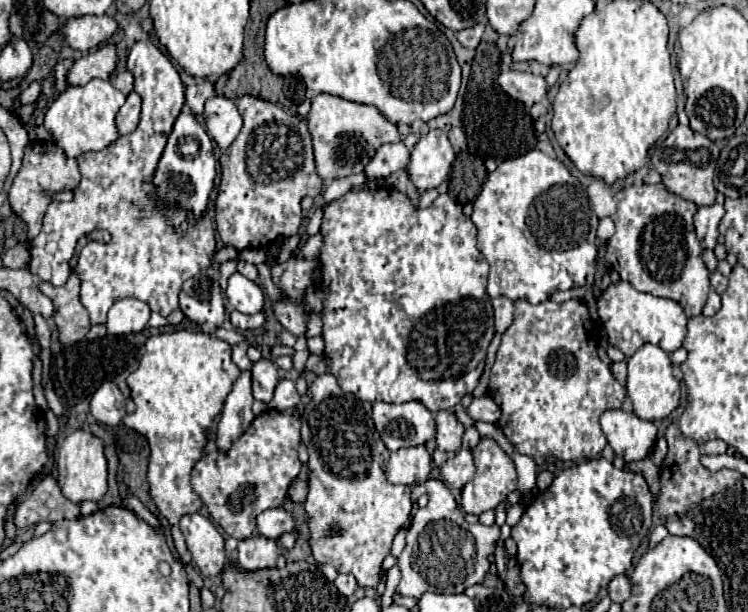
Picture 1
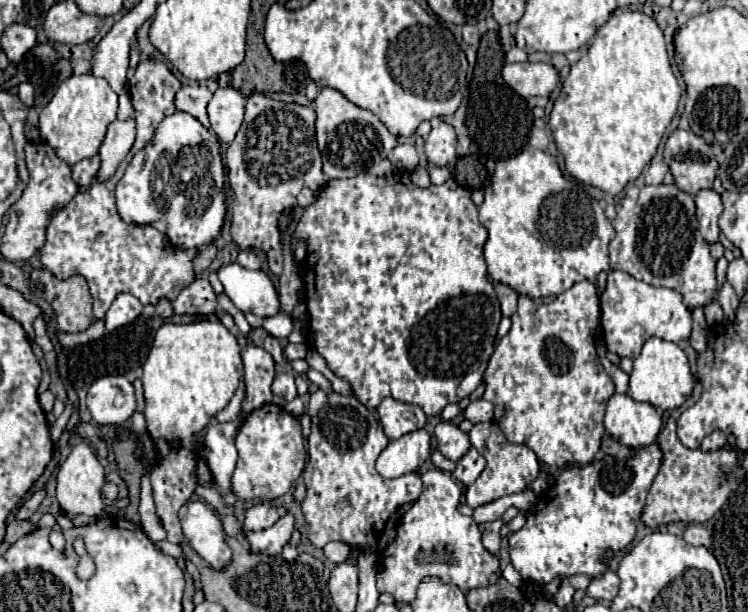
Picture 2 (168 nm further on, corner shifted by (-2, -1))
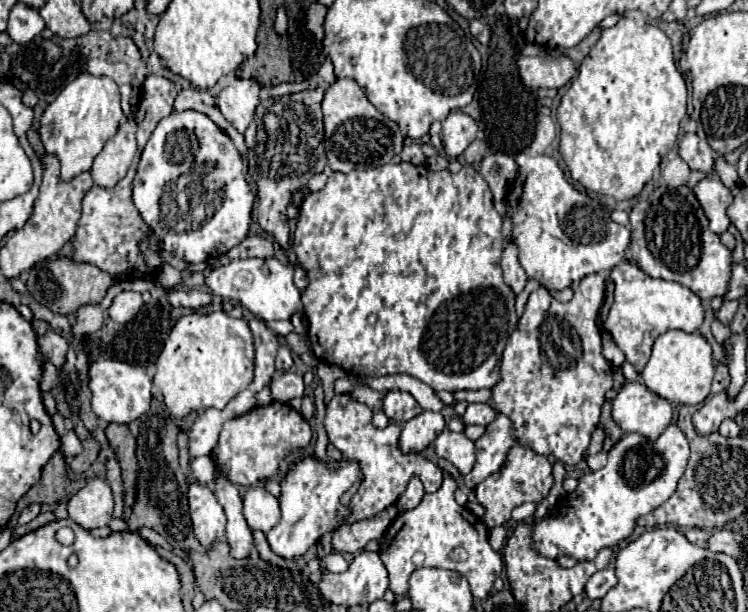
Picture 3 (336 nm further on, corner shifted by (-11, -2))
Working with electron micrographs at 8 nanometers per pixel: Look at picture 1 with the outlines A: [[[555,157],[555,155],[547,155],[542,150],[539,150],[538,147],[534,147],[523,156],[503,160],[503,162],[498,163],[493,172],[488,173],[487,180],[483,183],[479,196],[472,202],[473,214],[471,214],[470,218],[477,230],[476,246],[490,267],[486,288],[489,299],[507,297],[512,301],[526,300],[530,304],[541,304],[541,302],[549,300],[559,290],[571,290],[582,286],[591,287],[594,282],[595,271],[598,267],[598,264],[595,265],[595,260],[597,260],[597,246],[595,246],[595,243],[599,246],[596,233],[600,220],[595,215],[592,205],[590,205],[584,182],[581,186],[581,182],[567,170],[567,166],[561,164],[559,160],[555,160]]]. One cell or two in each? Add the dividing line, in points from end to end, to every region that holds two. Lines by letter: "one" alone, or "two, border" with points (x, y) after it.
A: one

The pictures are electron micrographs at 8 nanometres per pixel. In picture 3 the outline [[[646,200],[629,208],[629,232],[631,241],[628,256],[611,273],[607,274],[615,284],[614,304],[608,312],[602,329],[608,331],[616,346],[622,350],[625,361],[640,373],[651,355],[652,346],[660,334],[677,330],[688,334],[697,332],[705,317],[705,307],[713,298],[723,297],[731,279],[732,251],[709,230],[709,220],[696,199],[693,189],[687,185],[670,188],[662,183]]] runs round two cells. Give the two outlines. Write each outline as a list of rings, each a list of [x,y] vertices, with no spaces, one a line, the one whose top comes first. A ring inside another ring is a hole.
[[[662,183],[646,200],[629,208],[629,262],[654,279],[677,282],[692,290],[703,304],[723,297],[731,279],[732,251],[709,230],[709,220],[687,185],[670,188]]]
[[[628,257],[607,274],[615,284],[614,304],[608,312],[602,329],[608,331],[616,346],[622,350],[625,361],[630,362],[640,373],[651,355],[652,346],[660,334],[667,330],[677,330],[688,334],[697,332],[705,317],[702,300],[677,282],[654,279],[640,271]]]

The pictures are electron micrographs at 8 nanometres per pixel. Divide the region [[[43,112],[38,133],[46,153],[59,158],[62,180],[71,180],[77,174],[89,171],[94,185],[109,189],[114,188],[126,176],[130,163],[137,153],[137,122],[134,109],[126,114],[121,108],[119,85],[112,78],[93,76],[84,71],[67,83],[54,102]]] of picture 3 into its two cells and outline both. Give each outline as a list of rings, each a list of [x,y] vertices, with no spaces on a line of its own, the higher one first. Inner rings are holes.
[[[87,71],[67,83],[43,112],[38,133],[46,153],[59,158],[60,176],[64,181],[92,168],[96,156],[116,134],[126,115],[121,108],[119,85],[112,78],[93,76]]]
[[[133,109],[125,115],[116,134],[106,141],[102,152],[92,163],[89,172],[94,185],[99,188],[114,188],[126,176],[137,153],[136,131],[137,122]]]

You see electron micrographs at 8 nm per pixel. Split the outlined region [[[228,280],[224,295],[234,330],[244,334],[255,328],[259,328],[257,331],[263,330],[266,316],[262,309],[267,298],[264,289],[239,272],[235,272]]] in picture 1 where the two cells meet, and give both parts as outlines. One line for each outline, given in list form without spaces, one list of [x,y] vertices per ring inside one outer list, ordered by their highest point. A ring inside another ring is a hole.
[[[235,272],[228,280],[224,295],[229,310],[234,309],[247,315],[262,311],[267,296],[259,283],[245,278],[239,272]]]
[[[232,309],[229,310],[228,314],[230,316],[230,322],[233,324],[233,328],[235,328],[234,330],[240,331],[244,334],[249,333],[247,330],[255,330],[255,328],[259,328],[257,331],[263,330],[262,327],[266,322],[266,316],[263,311],[247,315]]]

